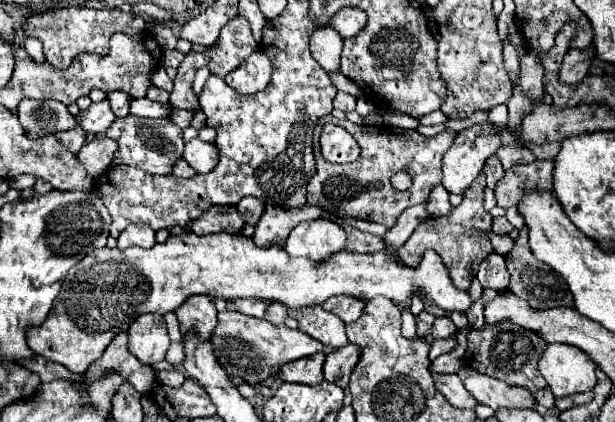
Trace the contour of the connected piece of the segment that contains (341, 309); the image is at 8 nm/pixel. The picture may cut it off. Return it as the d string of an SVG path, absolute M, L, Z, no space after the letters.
M338 295L338 297L330 297L328 301L324 301L324 309L330 313L336 313L344 323L352 323L360 317L360 313L364 311L366 301L358 299L358 297L346 297L346 295Z

